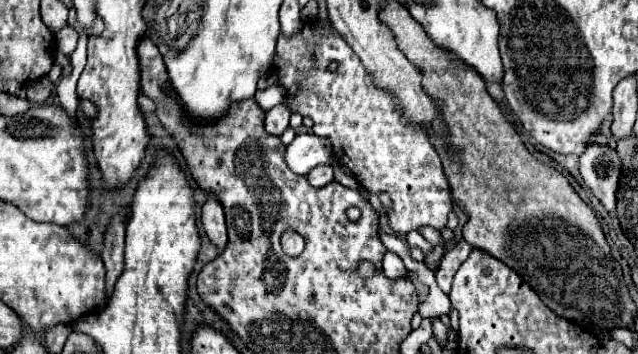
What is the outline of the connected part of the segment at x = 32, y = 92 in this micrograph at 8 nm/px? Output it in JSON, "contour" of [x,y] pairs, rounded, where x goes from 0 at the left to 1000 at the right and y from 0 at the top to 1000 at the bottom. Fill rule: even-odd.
{"contour":[[[67,218],[67,223],[61,223],[61,229],[42,234],[42,240],[39,240],[39,257],[42,257],[42,280],[45,280],[45,285],[67,297],[67,291],[80,274],[83,234],[80,234],[74,218]]]}

